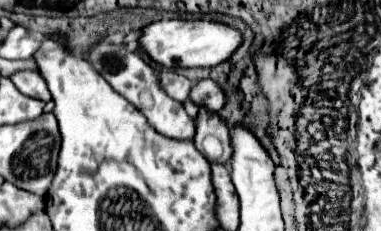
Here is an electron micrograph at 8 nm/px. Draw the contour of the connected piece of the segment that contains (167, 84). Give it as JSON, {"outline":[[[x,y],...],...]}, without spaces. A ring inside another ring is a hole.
{"outline":[[[166,70],[166,72],[160,72],[160,74],[158,74],[158,80],[160,80],[162,90],[164,90],[170,98],[174,98],[174,100],[178,100],[178,102],[184,102],[184,100],[188,98],[190,88],[192,88],[192,82],[190,82],[188,78],[176,74],[174,70]]]}

